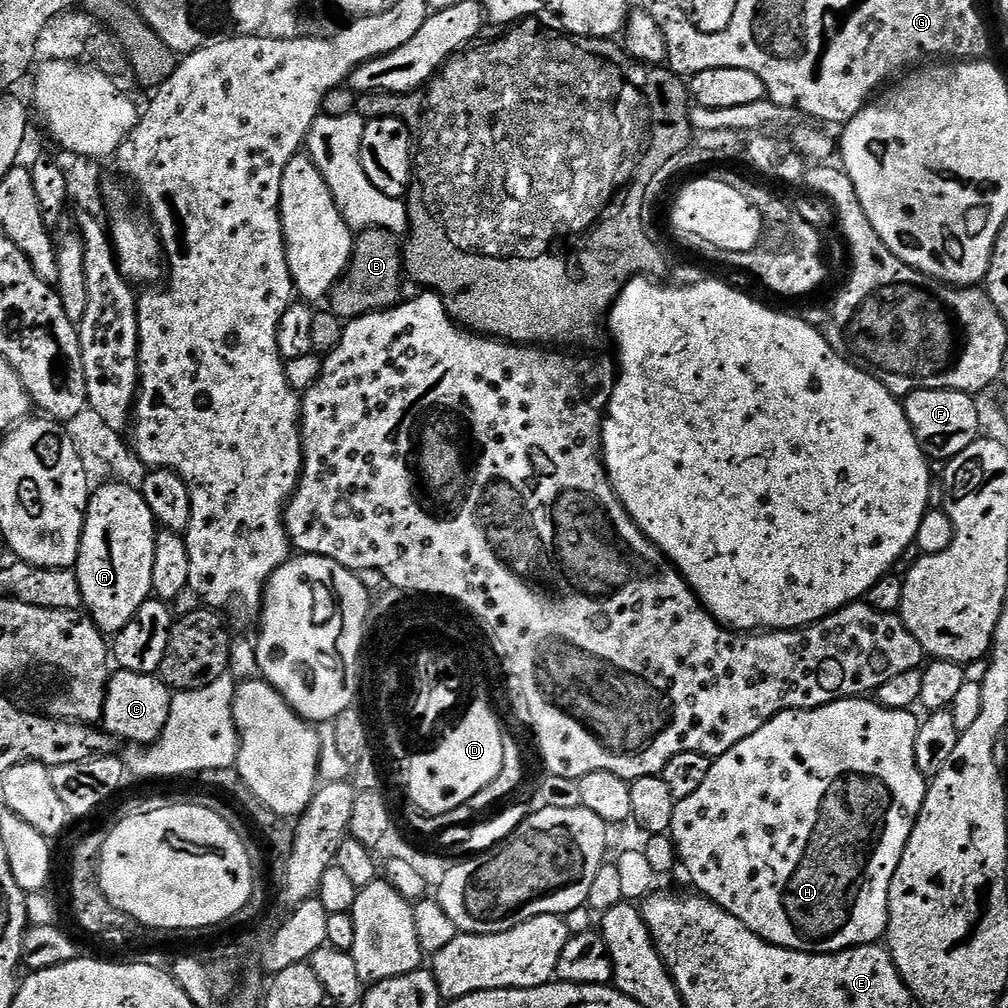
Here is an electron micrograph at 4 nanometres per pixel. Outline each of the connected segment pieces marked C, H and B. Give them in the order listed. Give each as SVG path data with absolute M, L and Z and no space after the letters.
M116 670L109 675L106 702L104 703L103 731L117 741L129 740L136 746L151 746L162 734L166 718L170 718L172 692L163 680L155 675L134 674Z
M872 698L835 700L821 708L799 708L796 712L779 712L770 722L766 722L766 726L762 726L762 730L750 734L750 738L742 738L742 742L738 742L738 746L726 750L726 754L715 757L710 766L710 774L706 774L706 782L702 782L702 786L698 786L698 790L694 790L694 794L690 794L690 798L677 800L674 806L674 818L672 819L672 827L670 829L672 843L676 845L679 863L682 865L682 868L688 871L688 876L692 879L693 886L696 887L693 889L699 895L713 900L722 910L734 914L734 918L738 918L738 922L742 922L747 928L754 930L754 934L758 934L758 938L762 938L774 946L782 946L790 950L798 950L799 952L844 952L848 948L857 948L863 944L875 944L883 941L888 931L888 899L890 898L892 879L898 870L898 862L906 850L906 842L910 842L910 834L914 830L916 819L920 816L924 799L928 793L929 781L920 772L915 758L915 748L921 726L921 721L918 717L916 718L916 714L912 710L907 712L890 710L886 706L877 704L875 699Z
M365 228L355 237L352 249L352 263L348 265L348 271L340 278L340 283L332 287L330 301L332 308L341 316L341 321L357 320L360 316L365 316L367 312L381 312L387 308L395 308L401 303L400 287L406 281L404 271L404 250L402 240L399 235L385 228Z

